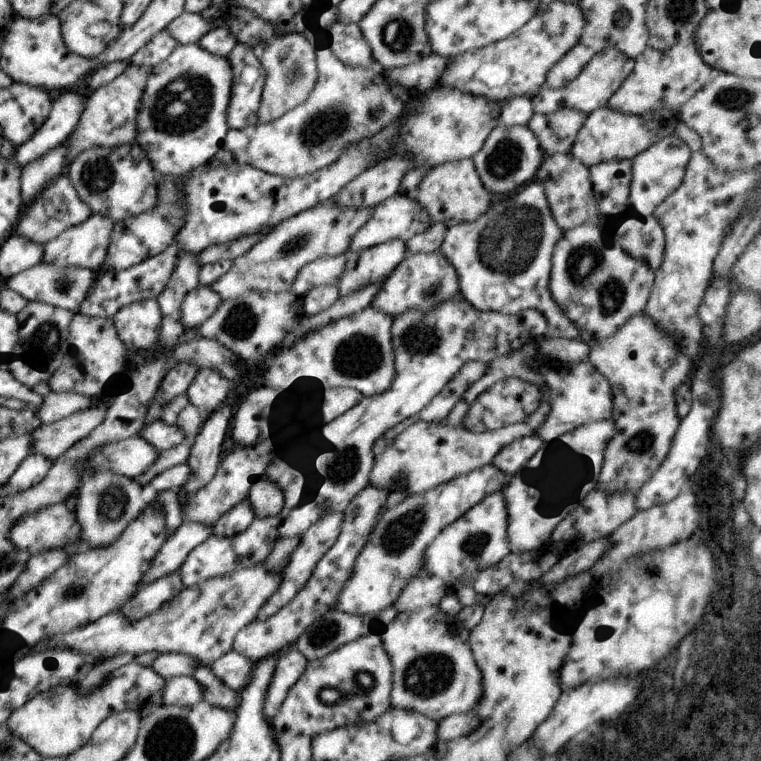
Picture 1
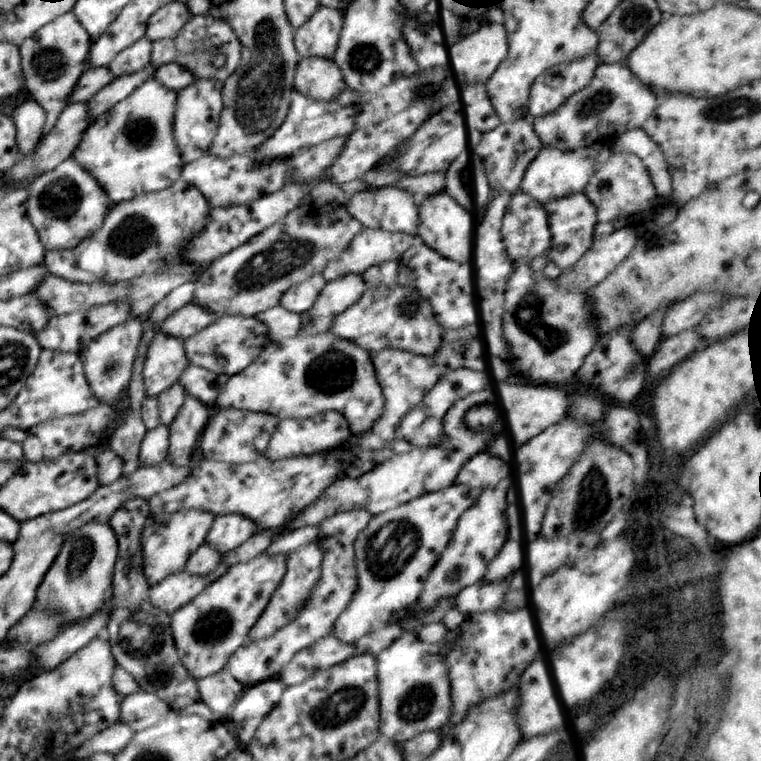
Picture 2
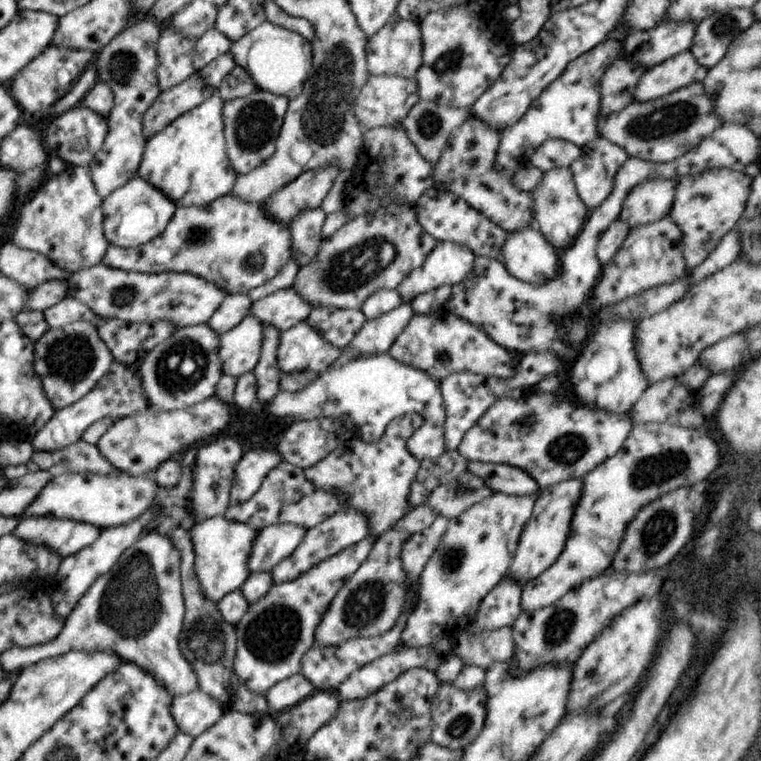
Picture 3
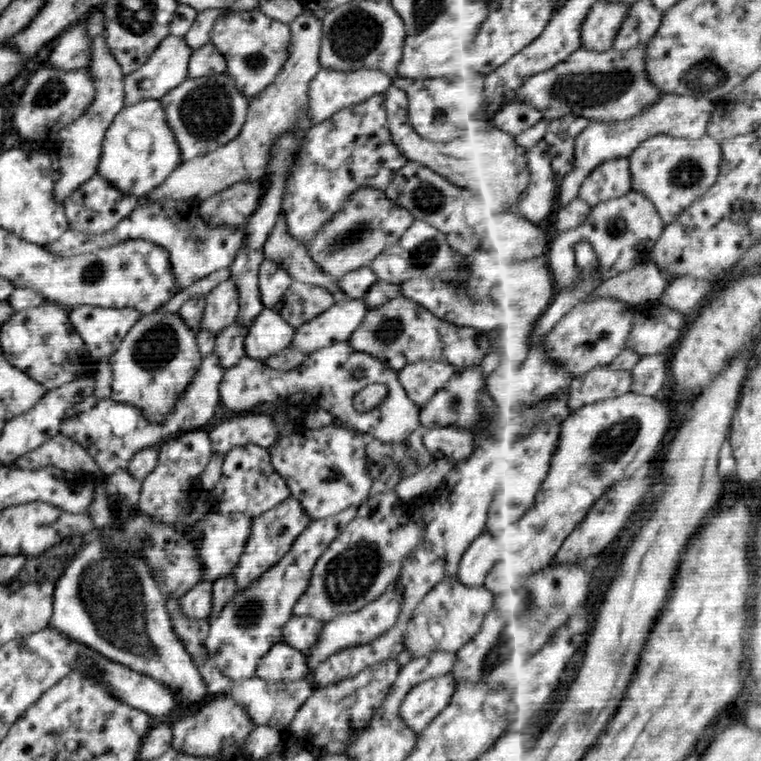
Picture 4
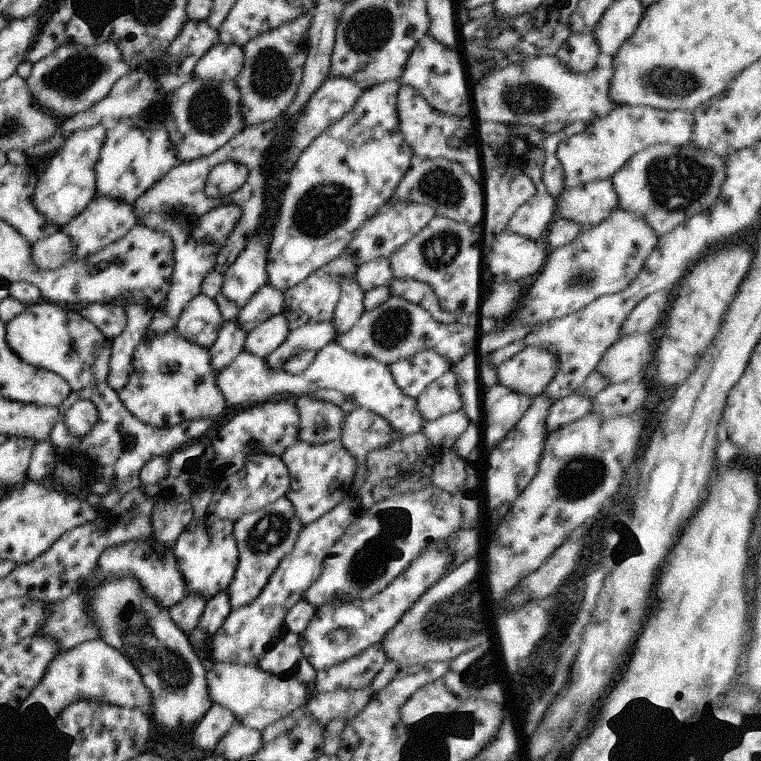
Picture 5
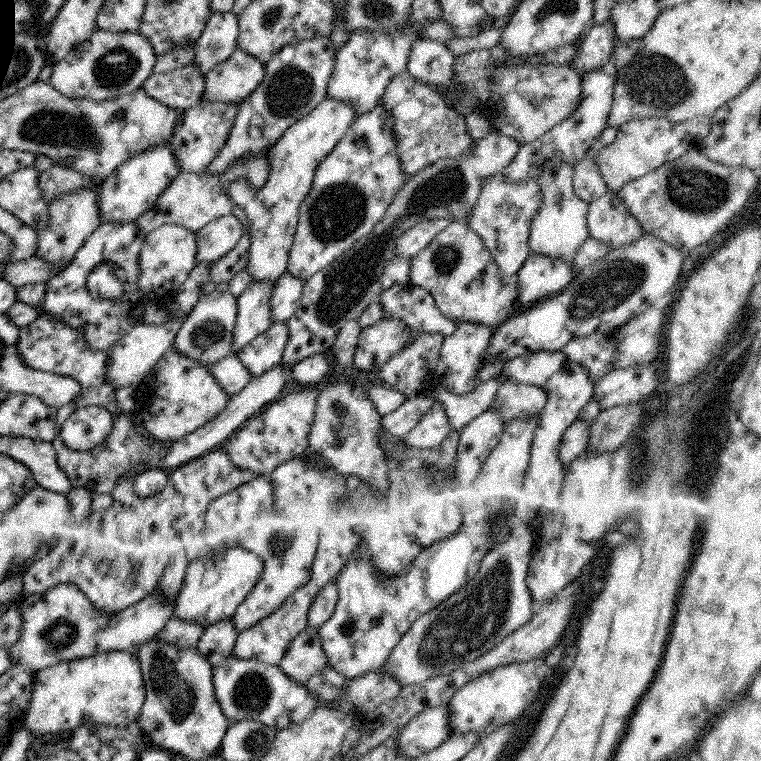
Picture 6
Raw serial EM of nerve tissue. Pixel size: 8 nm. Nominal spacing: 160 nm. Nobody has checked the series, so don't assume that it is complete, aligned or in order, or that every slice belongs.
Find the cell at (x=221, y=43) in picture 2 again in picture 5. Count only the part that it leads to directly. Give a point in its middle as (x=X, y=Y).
(x=274, y=63)

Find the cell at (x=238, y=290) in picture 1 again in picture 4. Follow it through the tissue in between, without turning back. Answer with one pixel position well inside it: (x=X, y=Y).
(x=370, y=223)

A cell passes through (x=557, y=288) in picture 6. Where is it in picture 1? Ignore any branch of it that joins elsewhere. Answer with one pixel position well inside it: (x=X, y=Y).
(x=453, y=194)

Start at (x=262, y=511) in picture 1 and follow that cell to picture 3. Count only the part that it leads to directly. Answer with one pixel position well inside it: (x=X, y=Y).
(x=273, y=545)

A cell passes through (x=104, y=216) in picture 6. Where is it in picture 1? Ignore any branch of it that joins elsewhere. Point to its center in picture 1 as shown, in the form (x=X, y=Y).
(x=183, y=121)

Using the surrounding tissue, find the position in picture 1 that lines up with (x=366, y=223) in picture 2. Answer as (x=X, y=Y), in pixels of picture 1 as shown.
(x=394, y=204)

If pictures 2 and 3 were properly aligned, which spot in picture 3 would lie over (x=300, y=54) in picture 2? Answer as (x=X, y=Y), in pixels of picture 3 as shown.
(x=373, y=60)

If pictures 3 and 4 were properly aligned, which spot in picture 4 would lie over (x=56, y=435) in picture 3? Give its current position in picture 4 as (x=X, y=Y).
(x=24, y=418)

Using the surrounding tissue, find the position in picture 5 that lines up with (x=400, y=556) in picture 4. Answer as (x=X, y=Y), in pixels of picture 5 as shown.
(x=416, y=549)

